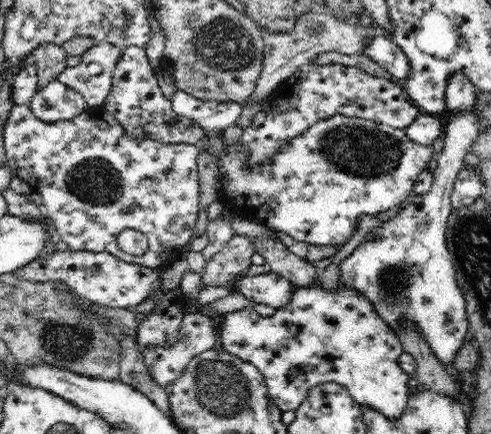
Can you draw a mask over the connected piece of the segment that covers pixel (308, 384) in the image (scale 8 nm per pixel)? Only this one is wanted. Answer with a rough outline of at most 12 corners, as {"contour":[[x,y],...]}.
{"contour":[[294,286],[271,317],[225,314],[219,349],[295,411],[345,386],[401,417],[400,337],[359,290]]}

